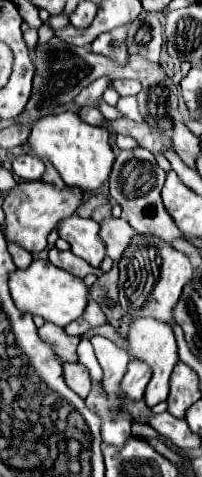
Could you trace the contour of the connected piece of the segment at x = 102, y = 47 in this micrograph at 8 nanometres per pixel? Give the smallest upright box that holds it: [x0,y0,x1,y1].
[91,26,129,64]

